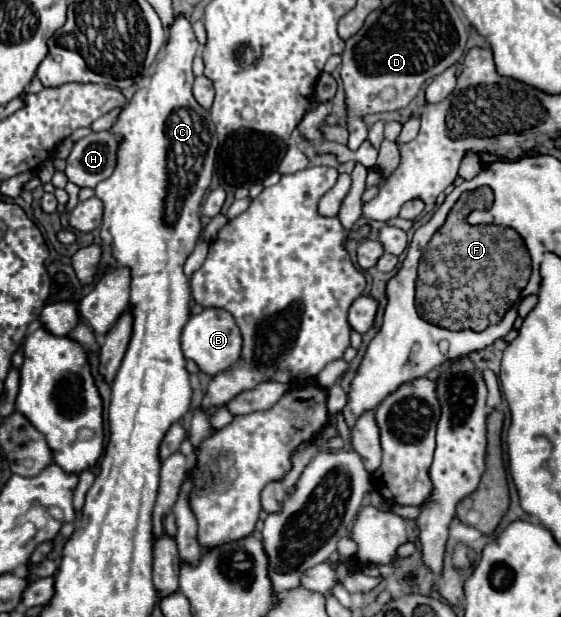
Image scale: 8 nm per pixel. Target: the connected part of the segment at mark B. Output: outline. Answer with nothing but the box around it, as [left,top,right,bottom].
[182,307,242,375]

